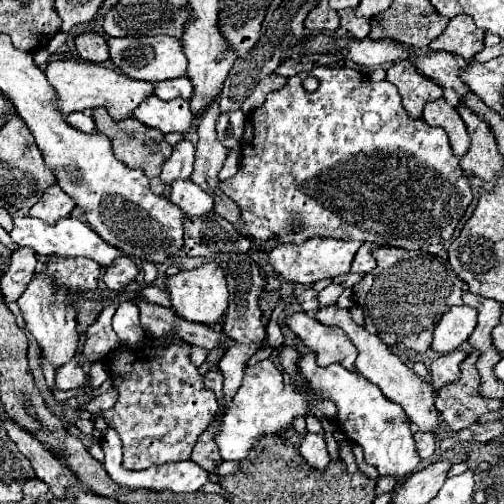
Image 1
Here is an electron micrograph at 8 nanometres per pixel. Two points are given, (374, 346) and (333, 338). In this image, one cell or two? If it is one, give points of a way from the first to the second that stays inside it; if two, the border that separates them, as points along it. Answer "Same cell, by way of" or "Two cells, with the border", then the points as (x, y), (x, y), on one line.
Two cells, with the border (313, 314), (324, 325), (342, 328), (344, 333), (348, 335), (349, 340), (352, 340), (357, 349), (356, 372)

